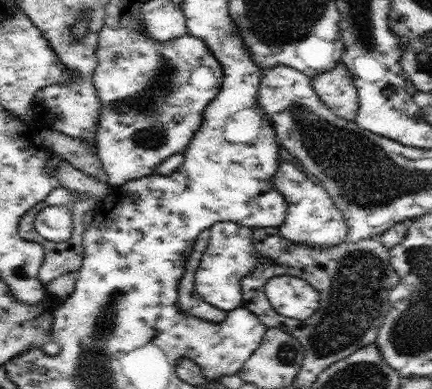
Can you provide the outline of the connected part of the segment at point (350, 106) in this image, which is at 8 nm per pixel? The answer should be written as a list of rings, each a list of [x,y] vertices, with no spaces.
[[[343,62],[311,79],[313,90],[321,102],[337,116],[353,122],[359,110],[359,96],[351,72]]]

